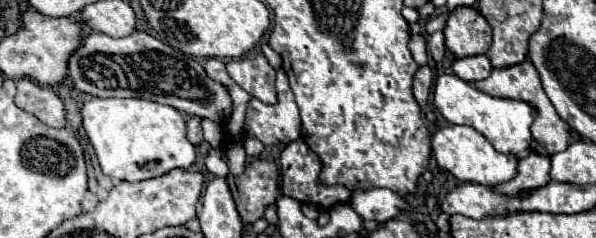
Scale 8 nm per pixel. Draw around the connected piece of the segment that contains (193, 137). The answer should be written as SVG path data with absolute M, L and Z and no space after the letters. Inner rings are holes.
M190 117L186 121L186 125L188 125L188 141L192 145L200 145L200 141L204 139L202 137L202 127L200 127L200 119L198 117Z

